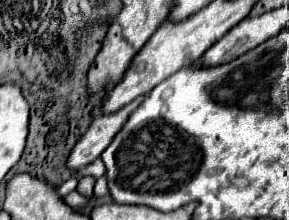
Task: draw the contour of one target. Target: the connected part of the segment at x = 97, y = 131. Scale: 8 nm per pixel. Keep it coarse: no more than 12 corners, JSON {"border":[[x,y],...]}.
{"border":[[145,96],[93,118],[71,150],[71,170],[91,164],[113,142]]}

